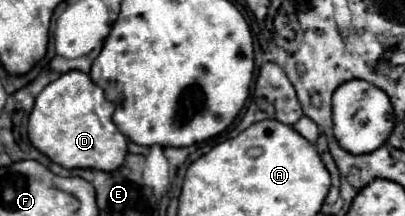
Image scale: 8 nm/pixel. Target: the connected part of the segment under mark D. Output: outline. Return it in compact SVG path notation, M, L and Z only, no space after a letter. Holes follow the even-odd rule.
M67 71L49 83L35 99L29 115L29 139L51 161L67 169L101 169L115 171L127 155L127 139L111 121L115 105L105 99L101 87L83 71ZM103 127L107 127L109 133Z

